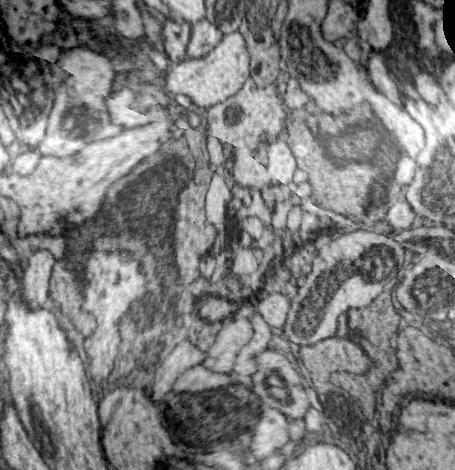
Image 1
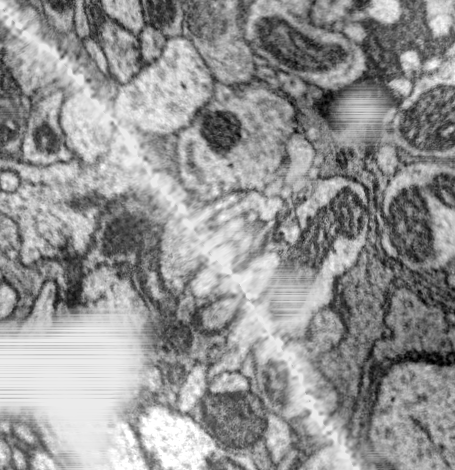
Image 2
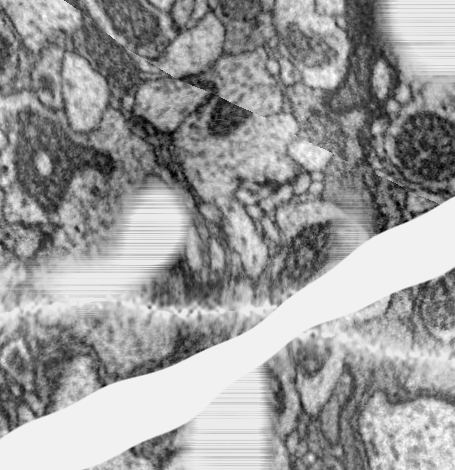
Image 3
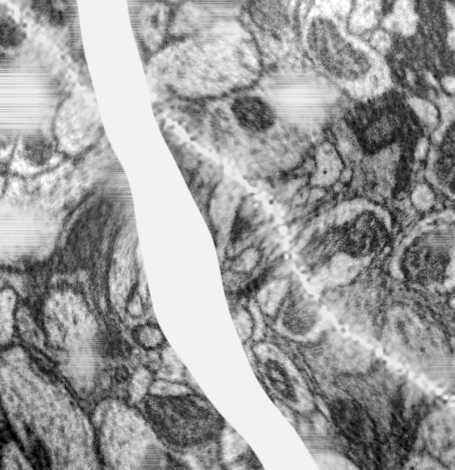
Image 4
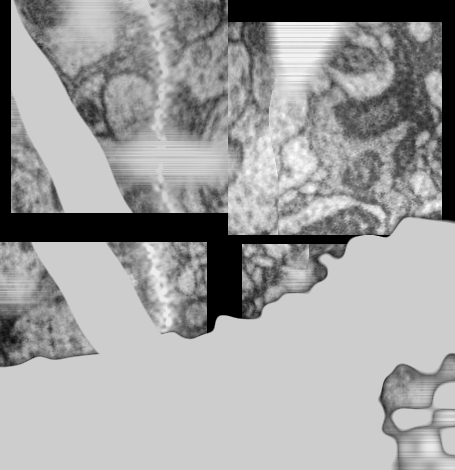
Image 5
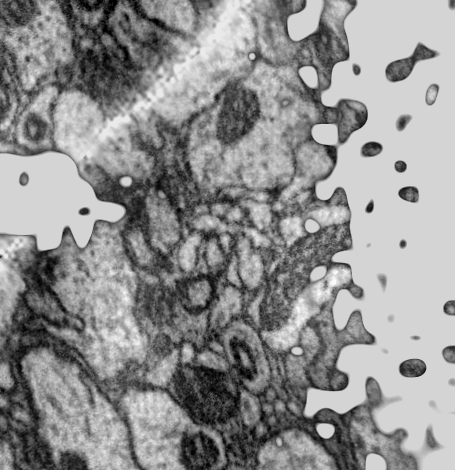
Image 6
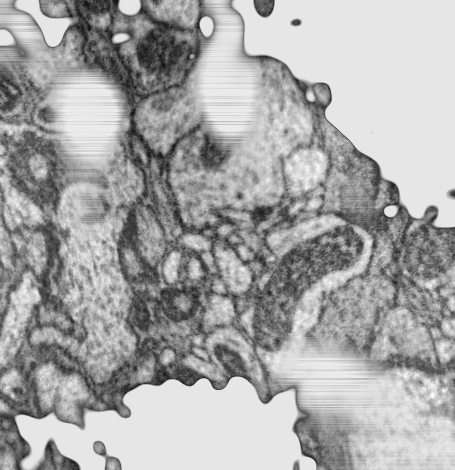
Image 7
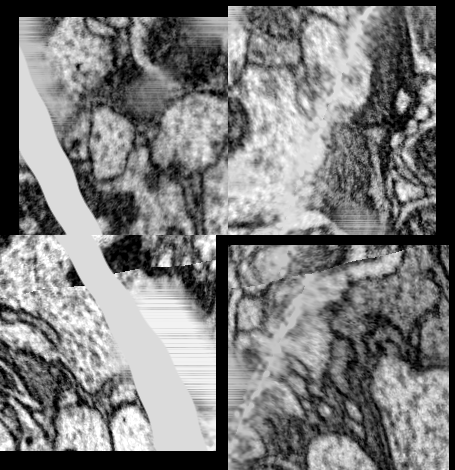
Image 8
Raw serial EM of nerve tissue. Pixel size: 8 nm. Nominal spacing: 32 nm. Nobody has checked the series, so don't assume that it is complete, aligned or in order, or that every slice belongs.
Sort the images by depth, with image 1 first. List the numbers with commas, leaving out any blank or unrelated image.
1, 4, 2, 5, 6, 7, 3, 8

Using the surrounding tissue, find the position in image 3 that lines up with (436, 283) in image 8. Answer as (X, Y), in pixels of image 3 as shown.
(414, 330)

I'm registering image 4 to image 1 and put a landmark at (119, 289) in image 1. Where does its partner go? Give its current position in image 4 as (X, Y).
(77, 328)

